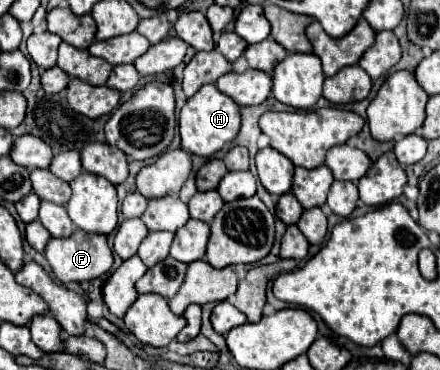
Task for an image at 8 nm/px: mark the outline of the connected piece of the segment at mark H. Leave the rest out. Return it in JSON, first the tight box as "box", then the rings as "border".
{"box":[178,85,240,157],"border":[[[204,85],[194,97],[190,97],[180,109],[178,117],[182,149],[192,155],[210,157],[224,147],[224,143],[232,141],[240,131],[240,105],[232,101],[226,93],[218,91],[216,85]]]}

